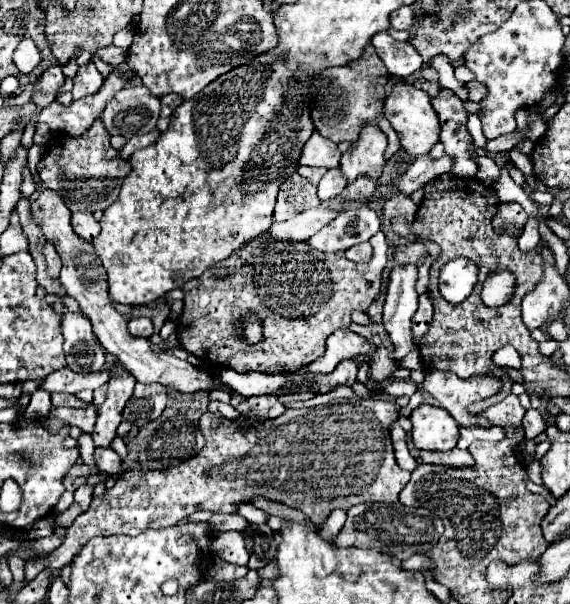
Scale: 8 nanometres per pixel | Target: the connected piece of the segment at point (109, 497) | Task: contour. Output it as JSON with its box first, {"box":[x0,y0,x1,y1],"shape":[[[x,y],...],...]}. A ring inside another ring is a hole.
{"box":[24,399,410,581],"shape":[[[362,399],[360,403],[344,403],[332,407],[312,407],[312,409],[286,409],[280,417],[260,423],[256,429],[240,431],[238,421],[218,419],[212,413],[200,417],[200,433],[204,433],[206,445],[196,457],[182,461],[176,467],[162,471],[147,468],[135,468],[126,471],[116,479],[115,485],[104,493],[104,497],[92,497],[92,505],[82,513],[74,525],[68,527],[64,543],[48,555],[32,555],[26,561],[24,581],[32,581],[40,571],[48,567],[64,567],[72,563],[76,553],[98,535],[138,535],[146,529],[162,529],[176,525],[180,519],[188,517],[194,511],[212,511],[212,513],[236,513],[240,503],[250,503],[254,497],[264,497],[270,501],[280,501],[288,507],[300,509],[314,523],[322,523],[334,509],[348,511],[356,503],[398,503],[400,491],[410,481],[410,473],[400,469],[394,459],[394,449],[390,441],[388,427],[398,419],[398,407],[392,401]]]}

